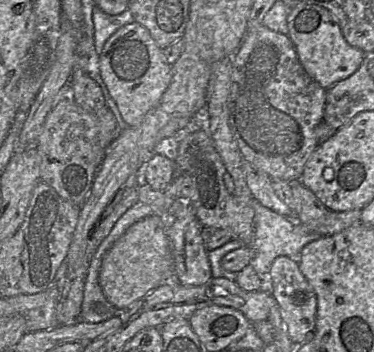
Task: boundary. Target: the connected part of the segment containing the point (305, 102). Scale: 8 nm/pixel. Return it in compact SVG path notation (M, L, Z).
M260 24L256 28L252 28L246 31L244 39L232 58L232 72L231 72L231 86L228 96L228 121L232 131L232 134L237 142L239 150L244 159L249 162L256 169L267 174L271 179L281 179L285 181L300 180L304 170L304 166L313 151L319 144L315 129L323 121L324 108L326 102L326 90L321 87L316 81L314 81L304 70L301 65L295 47L287 35L275 32Z

